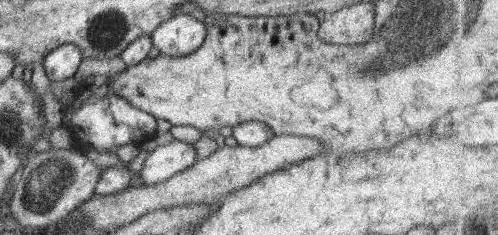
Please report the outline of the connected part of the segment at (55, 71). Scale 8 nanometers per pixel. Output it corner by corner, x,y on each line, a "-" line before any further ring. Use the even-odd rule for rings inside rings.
65,44
46,55
43,66
51,81
61,81
71,76
77,76
83,62
77,44

